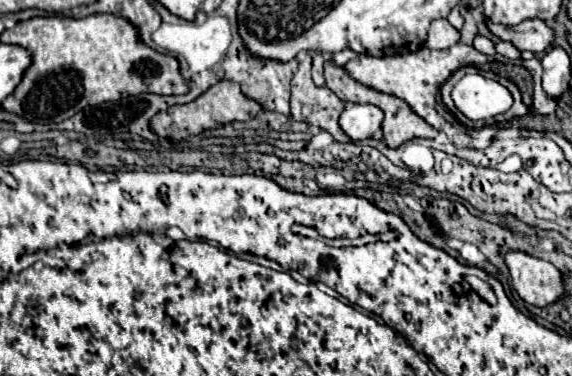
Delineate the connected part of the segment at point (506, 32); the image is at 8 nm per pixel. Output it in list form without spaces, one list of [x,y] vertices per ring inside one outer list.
[[[485,18],[485,24],[493,36],[511,42],[521,52],[529,50],[533,54],[541,54],[555,40],[553,28],[549,28],[543,20],[525,20],[523,24],[517,26],[499,26],[499,24],[491,24],[491,20]]]

